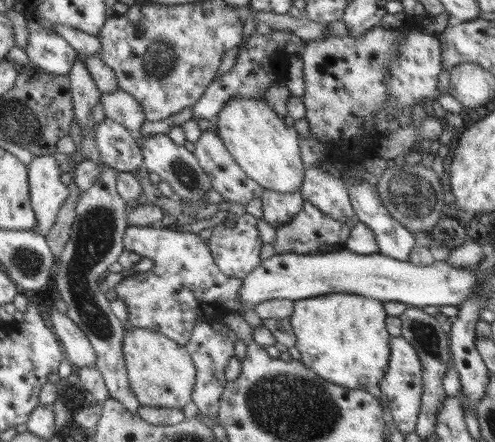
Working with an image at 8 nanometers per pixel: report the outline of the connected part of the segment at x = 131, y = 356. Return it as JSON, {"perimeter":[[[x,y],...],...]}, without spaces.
{"perimeter":[[[127,326],[122,338],[122,351],[131,390],[141,405],[182,409],[192,401],[196,368],[183,345],[160,332]]]}

